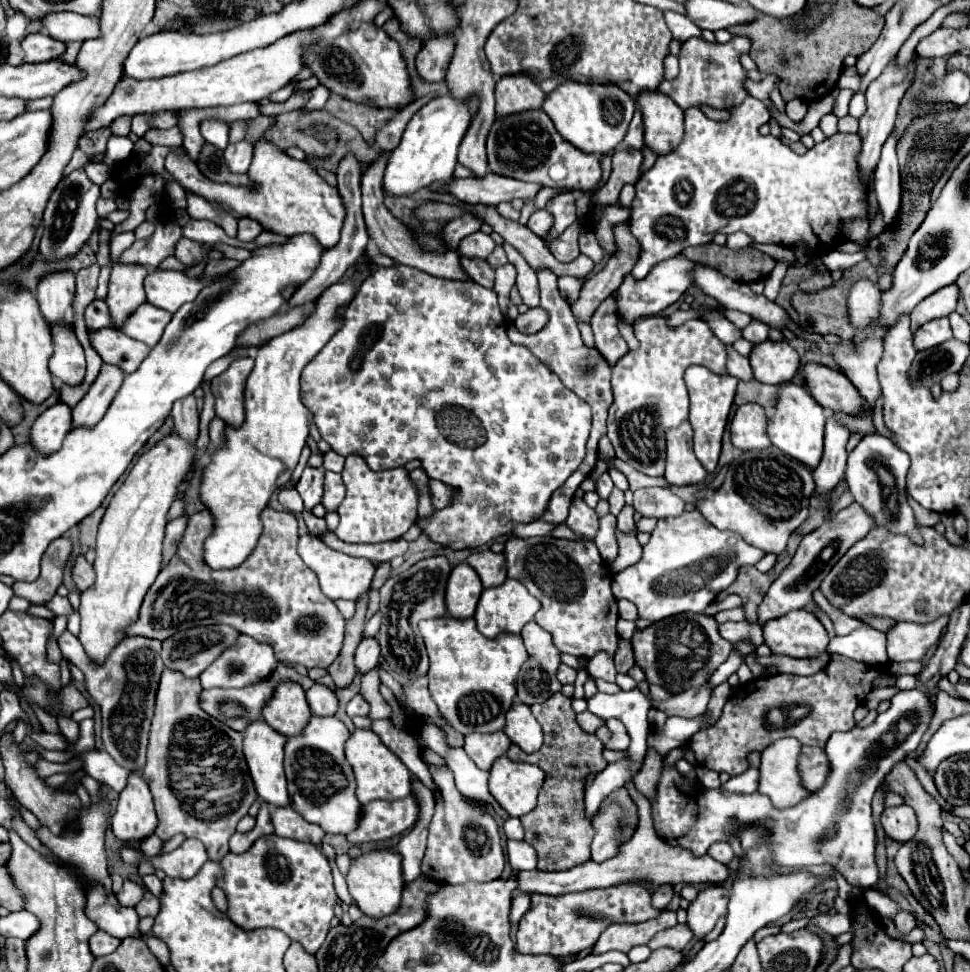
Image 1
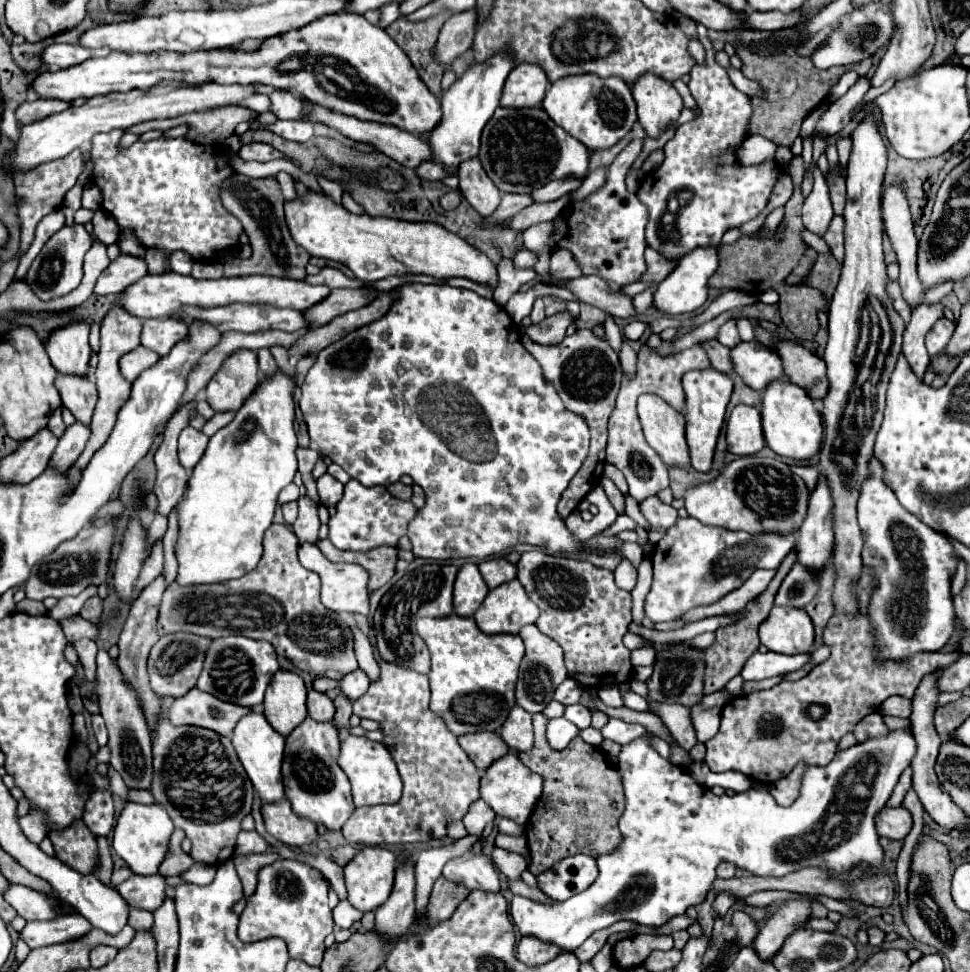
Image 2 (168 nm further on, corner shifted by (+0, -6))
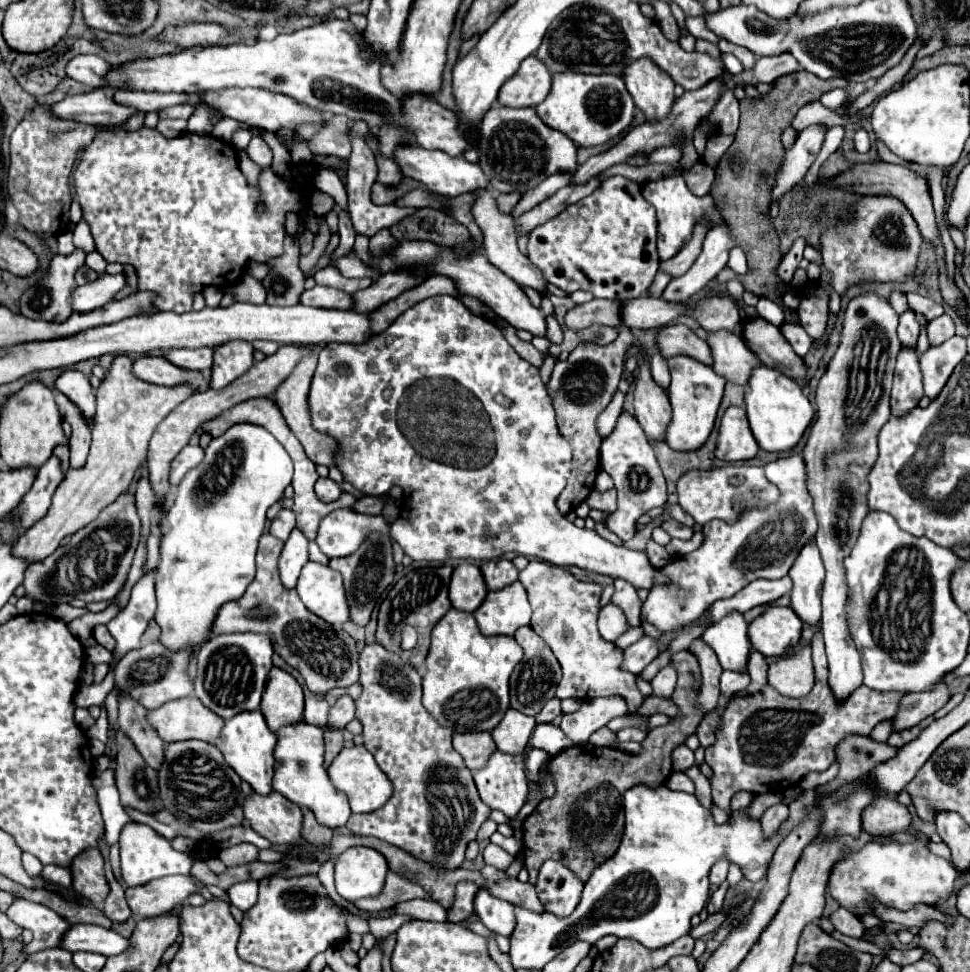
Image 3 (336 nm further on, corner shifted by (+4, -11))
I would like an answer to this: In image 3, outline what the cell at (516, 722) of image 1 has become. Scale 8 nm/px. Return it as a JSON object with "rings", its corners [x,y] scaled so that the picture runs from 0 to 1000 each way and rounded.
{"rings":[[[525,729],[521,734],[521,738],[516,740],[514,748],[510,748],[508,762],[514,773],[535,777],[541,773],[543,762],[549,754],[549,748],[552,748],[552,738],[545,738],[531,729]]]}

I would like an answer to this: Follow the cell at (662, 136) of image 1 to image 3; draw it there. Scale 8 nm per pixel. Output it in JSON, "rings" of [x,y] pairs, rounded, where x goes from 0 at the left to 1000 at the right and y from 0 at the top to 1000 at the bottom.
{"rings":[[[655,61],[655,65],[644,69],[642,81],[655,108],[667,118],[667,124],[681,124],[692,116],[696,85],[673,65],[673,61]]]}

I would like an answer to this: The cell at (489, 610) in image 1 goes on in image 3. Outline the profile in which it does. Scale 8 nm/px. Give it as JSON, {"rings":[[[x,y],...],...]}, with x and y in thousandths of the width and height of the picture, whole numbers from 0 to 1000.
{"rings":[[[535,598],[521,606],[504,608],[488,633],[498,653],[529,653],[535,645],[545,643],[547,639],[543,608]]]}

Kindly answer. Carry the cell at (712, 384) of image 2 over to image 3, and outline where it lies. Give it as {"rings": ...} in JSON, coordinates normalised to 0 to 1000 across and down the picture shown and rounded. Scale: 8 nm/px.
{"rings":[[[708,365],[690,367],[688,376],[690,376],[690,384],[692,384],[692,396],[688,400],[688,406],[690,406],[690,413],[694,419],[694,427],[692,427],[692,433],[686,443],[686,456],[690,460],[694,460],[696,464],[716,464],[729,454],[729,450],[737,437],[739,421],[741,421],[741,415],[745,408],[747,390],[741,388],[733,378],[721,373],[714,367],[708,367]]]}

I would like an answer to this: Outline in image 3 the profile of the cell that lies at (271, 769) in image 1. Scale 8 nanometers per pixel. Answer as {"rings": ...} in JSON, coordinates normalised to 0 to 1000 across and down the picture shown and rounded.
{"rings":[[[251,731],[240,740],[234,740],[228,756],[222,762],[222,769],[232,777],[234,785],[242,791],[242,795],[255,803],[267,818],[279,816],[281,801],[281,771],[286,764],[286,756],[277,752],[269,731]]]}

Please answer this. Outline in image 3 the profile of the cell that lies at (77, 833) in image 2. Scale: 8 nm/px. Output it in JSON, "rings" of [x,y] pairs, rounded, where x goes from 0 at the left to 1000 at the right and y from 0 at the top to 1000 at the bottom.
{"rings":[[[102,873],[86,876],[73,890],[75,915],[98,931],[104,931],[112,921],[112,908],[108,902],[108,886]]]}

